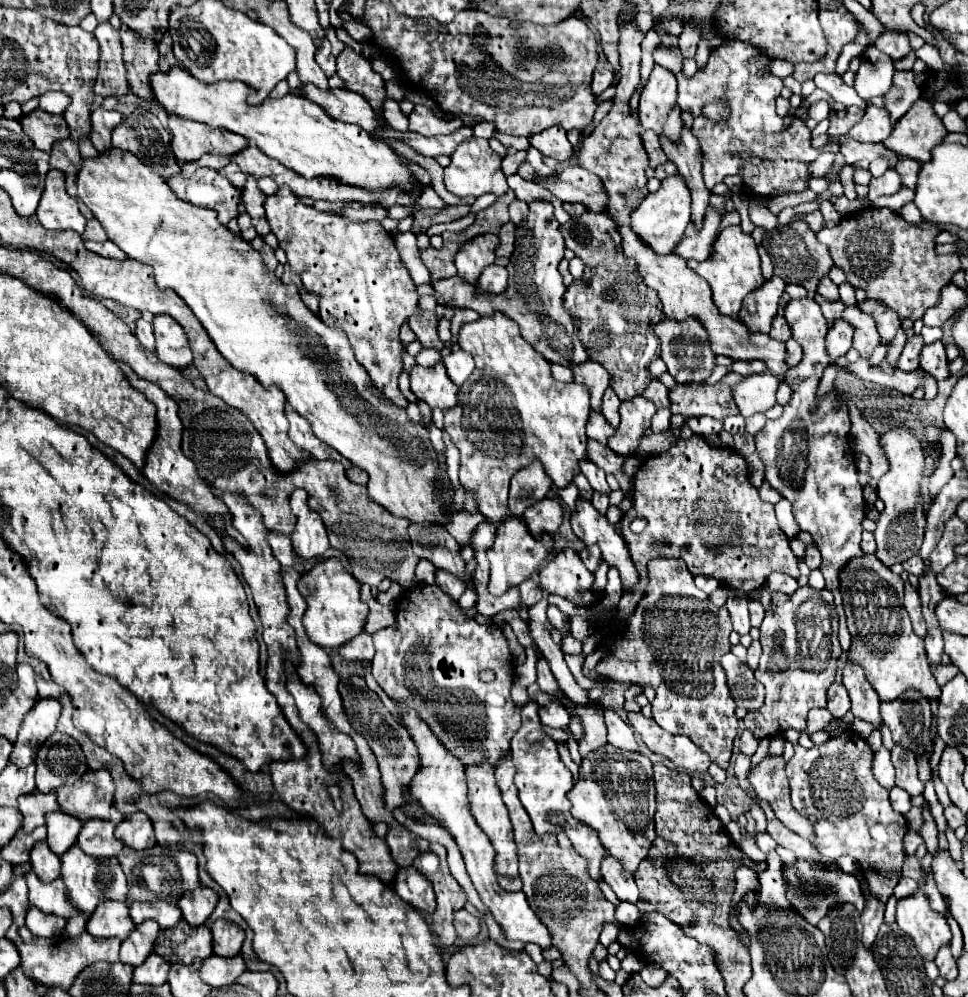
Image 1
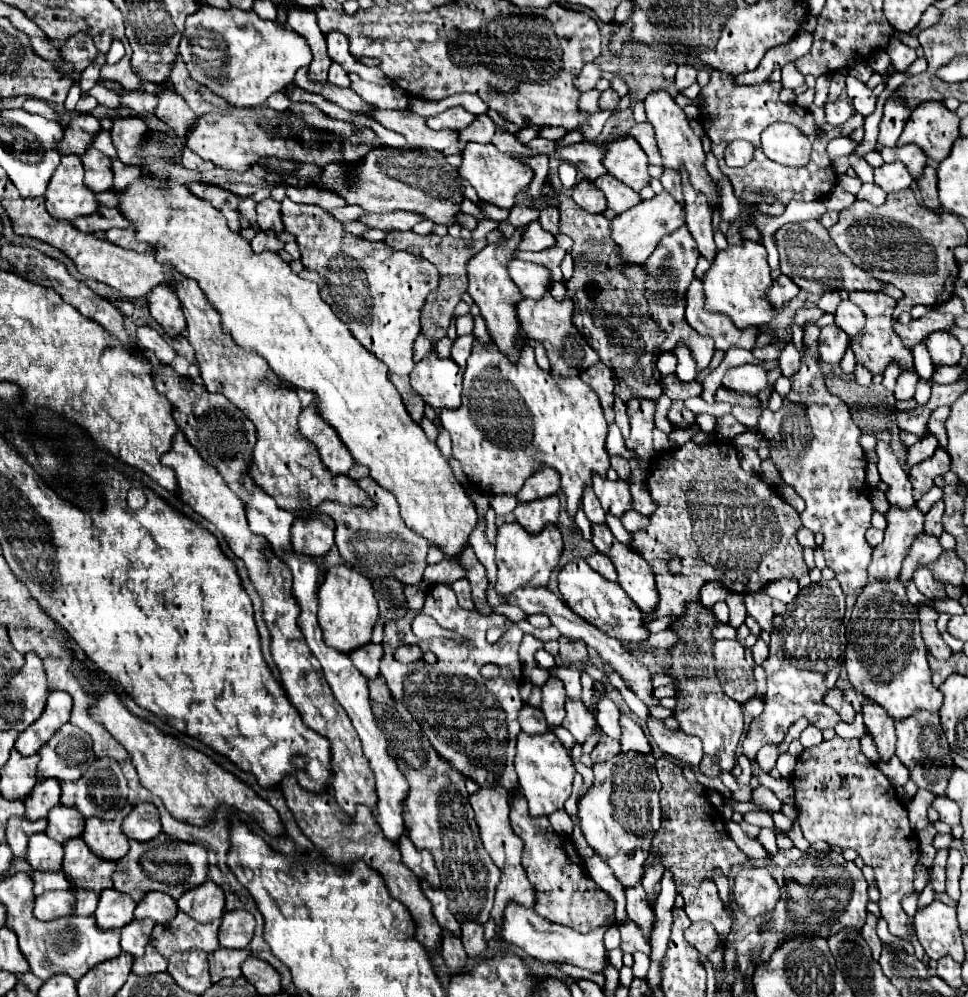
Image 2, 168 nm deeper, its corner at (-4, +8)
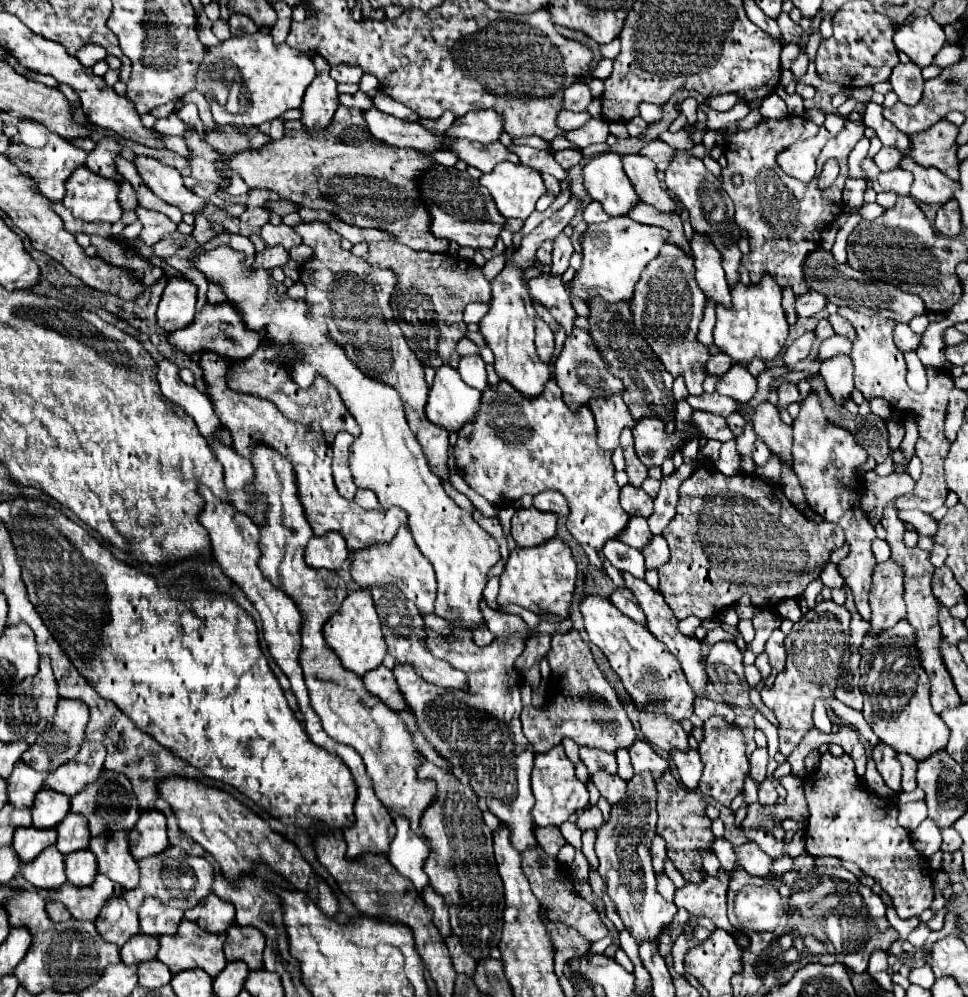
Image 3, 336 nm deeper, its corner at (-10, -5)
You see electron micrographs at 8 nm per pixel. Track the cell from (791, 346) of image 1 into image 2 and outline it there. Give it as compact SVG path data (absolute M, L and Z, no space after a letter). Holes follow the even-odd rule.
M788 342L780 354L780 370L784 376L792 376L800 368L800 352L794 342Z

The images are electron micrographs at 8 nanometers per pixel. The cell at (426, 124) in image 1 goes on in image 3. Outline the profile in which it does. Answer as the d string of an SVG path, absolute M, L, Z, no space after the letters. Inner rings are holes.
M490 109L468 113L464 117L458 117L448 129L448 133L454 137L464 137L482 145L490 145L498 141L504 133L504 117Z

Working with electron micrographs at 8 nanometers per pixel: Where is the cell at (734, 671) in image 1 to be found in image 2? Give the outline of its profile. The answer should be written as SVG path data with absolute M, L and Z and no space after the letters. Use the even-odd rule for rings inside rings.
M716 640L714 656L722 690L736 702L750 700L756 694L756 680L744 648L736 640Z

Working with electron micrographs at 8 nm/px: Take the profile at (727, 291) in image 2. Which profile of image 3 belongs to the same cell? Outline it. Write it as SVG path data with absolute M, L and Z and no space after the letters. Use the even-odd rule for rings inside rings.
M764 275L758 285L744 287L738 283L732 289L732 309L718 307L716 309L716 327L714 327L714 345L720 353L726 353L734 363L750 363L754 357L762 361L776 359L786 343L788 337L788 323L782 311L782 289L778 283Z

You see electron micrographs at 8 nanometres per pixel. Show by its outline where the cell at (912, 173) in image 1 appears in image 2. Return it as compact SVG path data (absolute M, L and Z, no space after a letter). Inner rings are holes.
M932 164L926 166L926 170L922 172L922 178L916 178L918 190L922 194L924 206L938 210L938 196L936 196L936 170Z

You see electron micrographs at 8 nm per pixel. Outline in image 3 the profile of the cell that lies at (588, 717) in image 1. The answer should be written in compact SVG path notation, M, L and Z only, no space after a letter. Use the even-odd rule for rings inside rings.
M598 771L594 777L592 777L596 789L600 791L600 795L610 803L610 805L616 805L624 799L626 795L626 783L618 777L618 775L608 775L606 771Z

